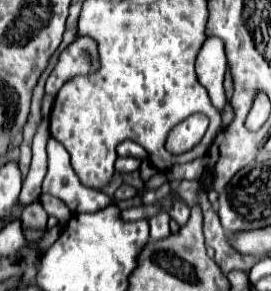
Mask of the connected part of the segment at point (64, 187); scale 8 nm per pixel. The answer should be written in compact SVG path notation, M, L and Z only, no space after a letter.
M49 136L47 143L48 169L42 183L42 193L57 195L73 213L103 209L111 199L101 191L83 187L70 164L70 155L65 147Z

